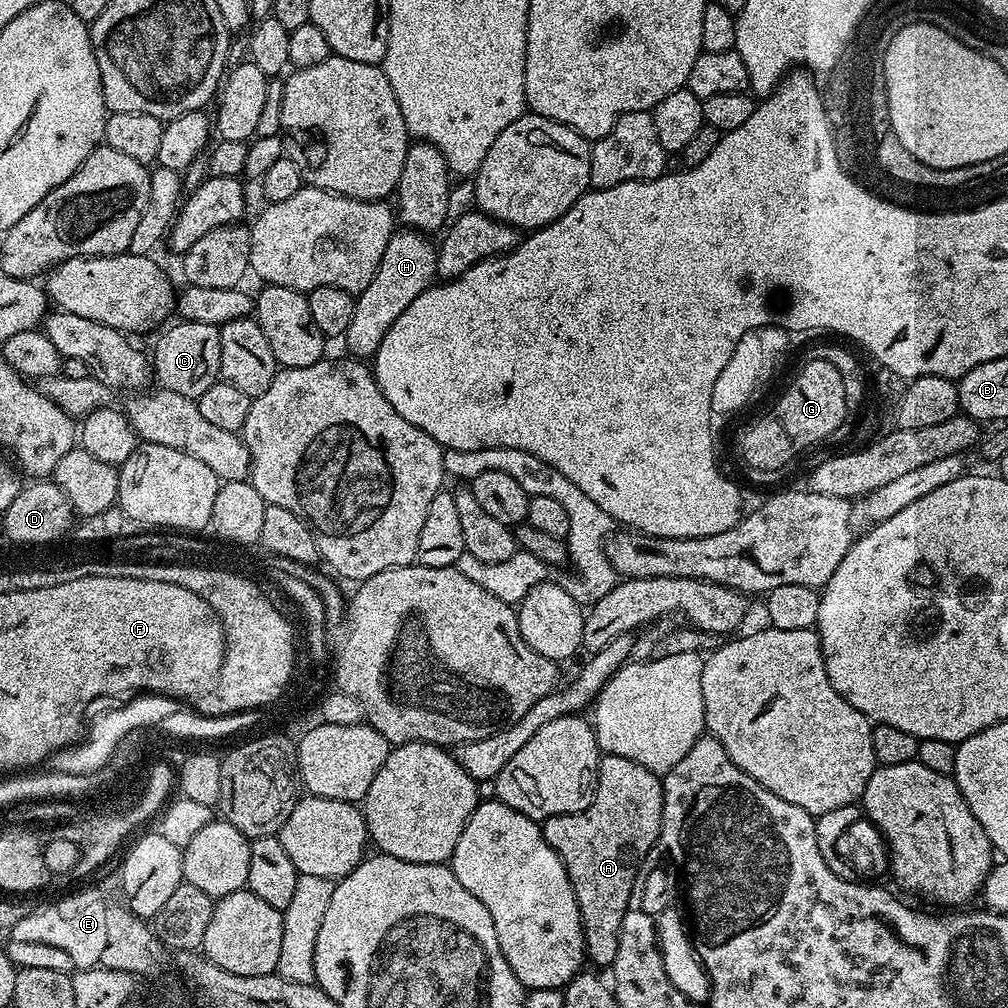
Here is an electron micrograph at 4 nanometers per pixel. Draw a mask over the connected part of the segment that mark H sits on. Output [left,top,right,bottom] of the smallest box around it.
[346,230,438,358]

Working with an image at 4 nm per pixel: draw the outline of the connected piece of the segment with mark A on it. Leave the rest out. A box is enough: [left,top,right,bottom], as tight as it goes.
[543,754,664,966]

